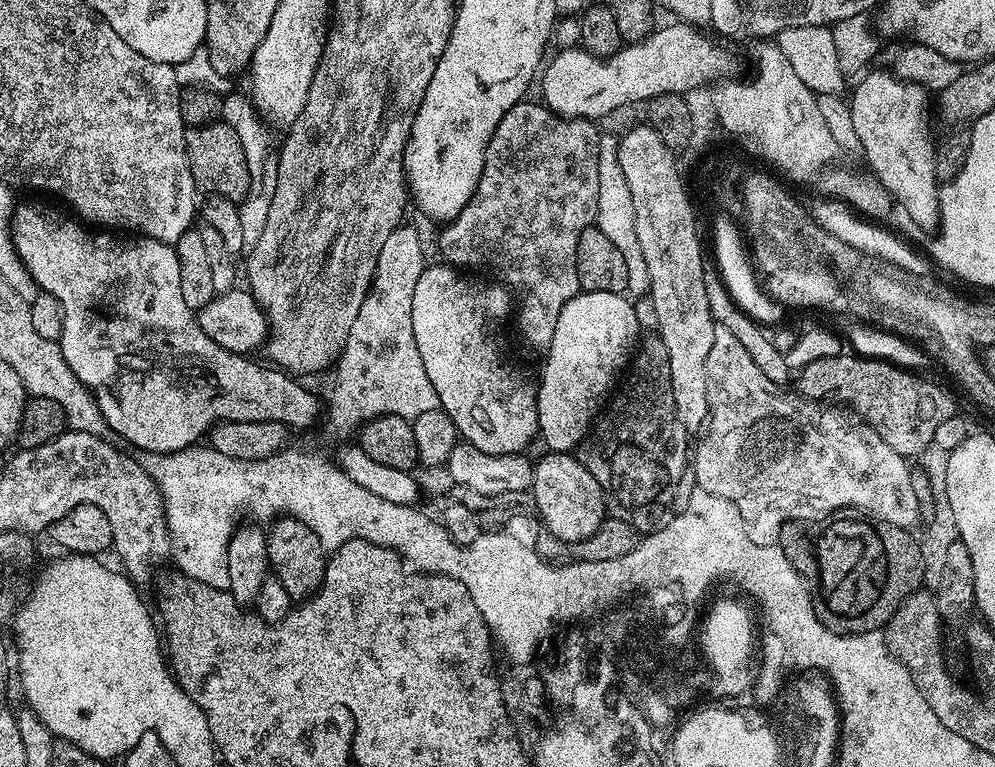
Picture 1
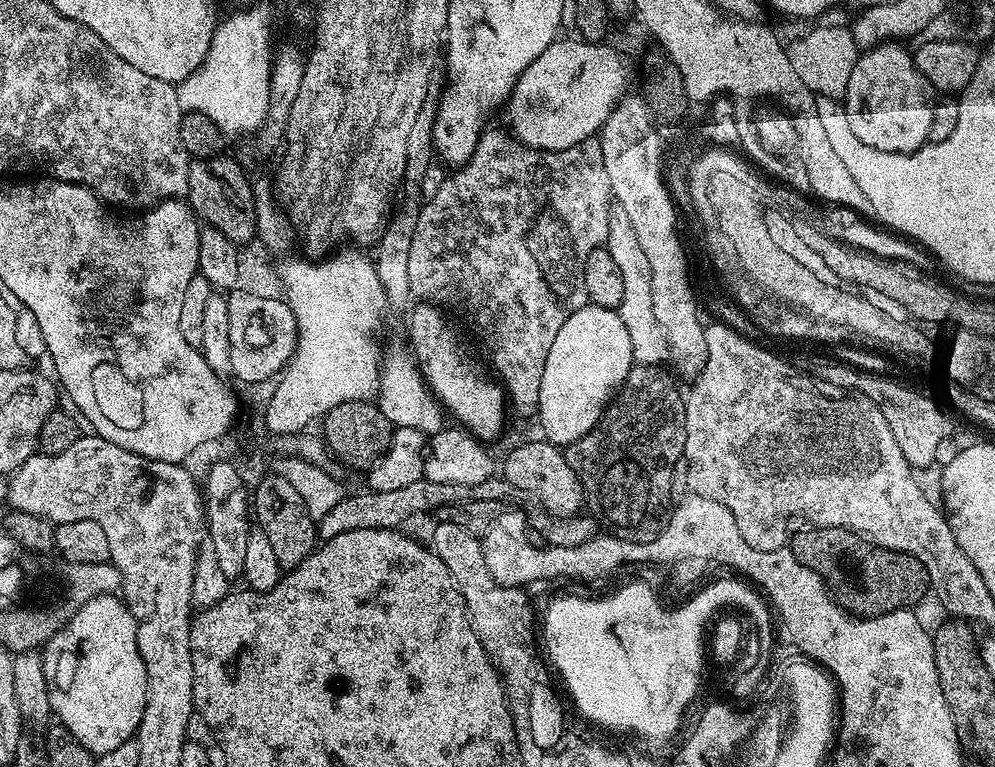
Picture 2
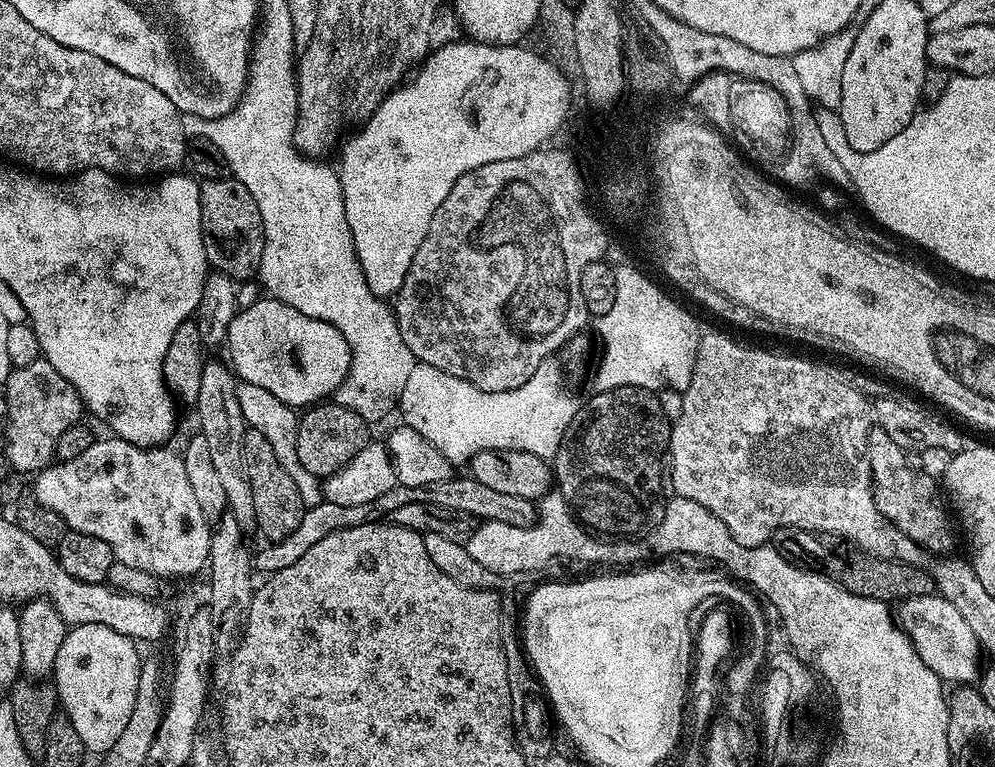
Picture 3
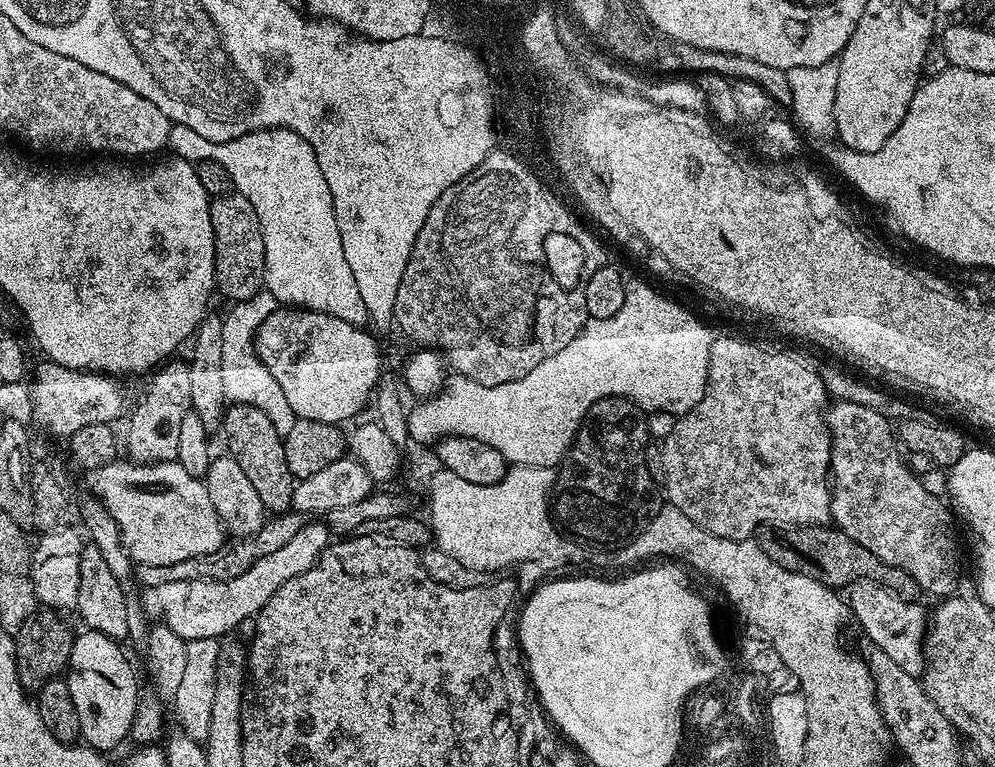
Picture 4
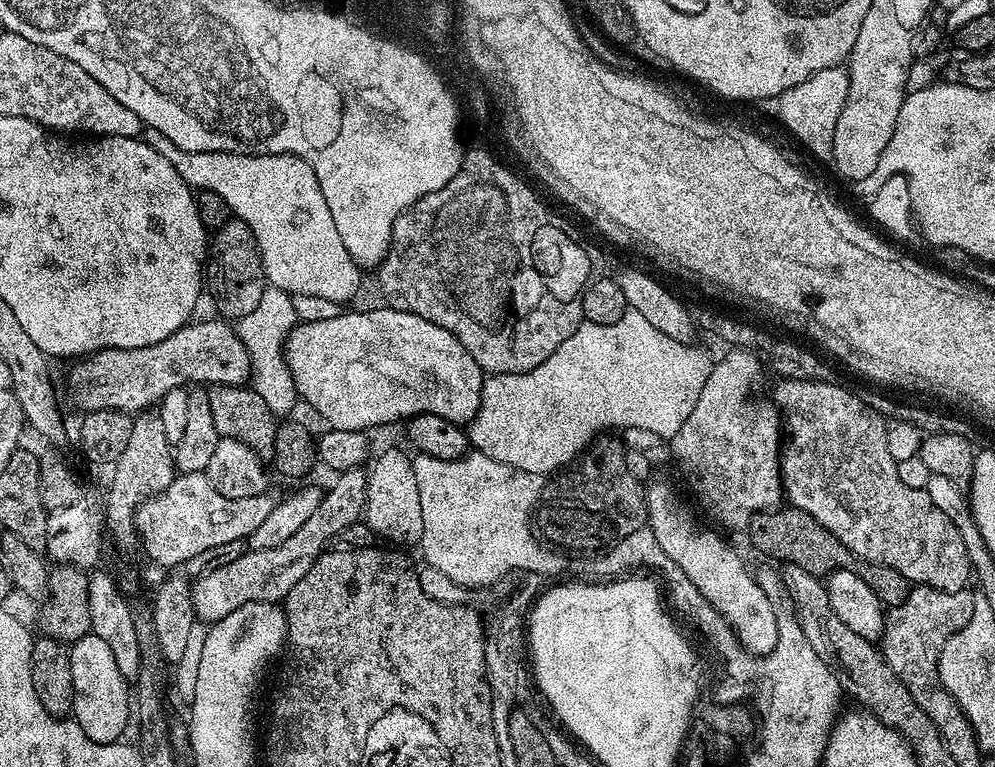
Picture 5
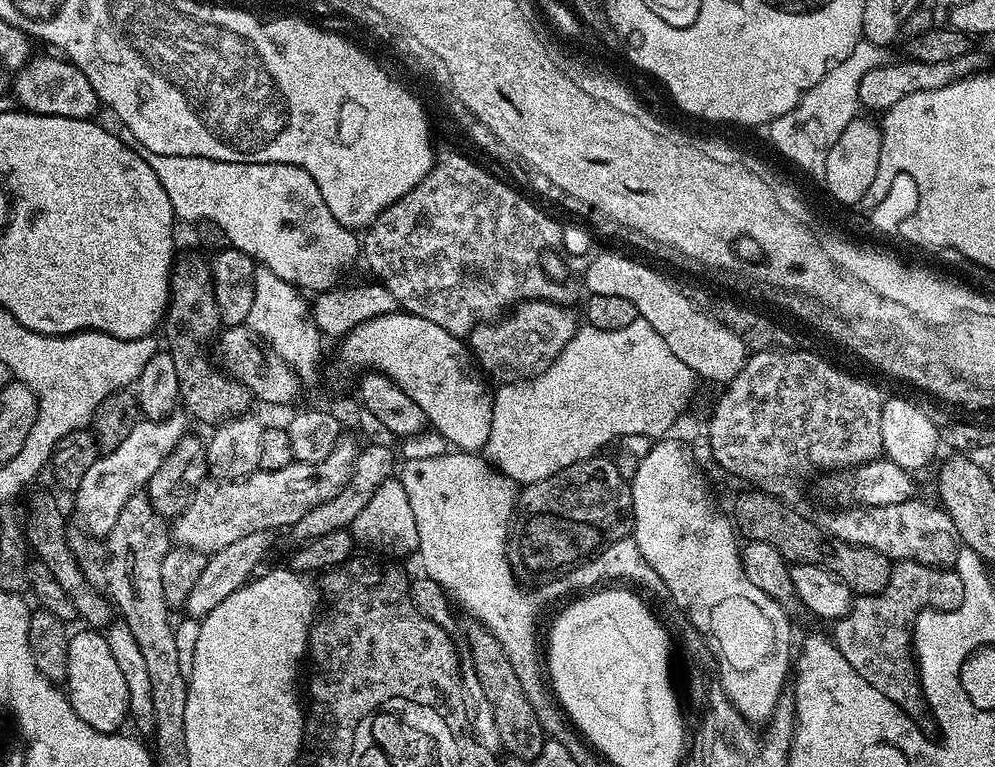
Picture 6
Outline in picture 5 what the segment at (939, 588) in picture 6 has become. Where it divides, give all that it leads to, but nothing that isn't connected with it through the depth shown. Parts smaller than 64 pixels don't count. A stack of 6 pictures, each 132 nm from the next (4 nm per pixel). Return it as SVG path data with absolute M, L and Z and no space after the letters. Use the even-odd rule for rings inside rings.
M925 584L913 587L906 602L891 609L884 621L884 635L878 647L894 674L914 694L921 694L937 679L940 650L974 614L973 593L947 592Z

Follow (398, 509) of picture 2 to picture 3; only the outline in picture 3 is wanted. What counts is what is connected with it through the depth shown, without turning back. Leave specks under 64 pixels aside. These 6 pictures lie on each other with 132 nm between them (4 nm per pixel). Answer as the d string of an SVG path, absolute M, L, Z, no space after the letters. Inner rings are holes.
M471 476L455 477L451 483L441 482L435 486L426 488L402 488L394 487L386 494L382 494L382 498L378 498L372 504L366 506L338 506L334 502L324 500L319 504L305 507L302 514L302 522L298 522L298 526L292 534L286 534L286 538L281 540L273 540L265 543L265 548L255 549L252 557L252 566L257 573L271 574L278 570L286 570L286 566L291 566L293 562L298 562L298 558L302 558L302 554L306 554L306 550L310 550L310 546L315 546L317 542L322 542L322 538L326 538L326 534L330 534L334 530L346 530L350 526L358 526L359 524L371 521L373 517L384 518L388 513L398 510L398 506L406 506L406 502L422 502L423 504L441 504L444 507L454 509L455 512L462 512L469 515L472 508L464 508L464 488L468 488L468 484L475 484L476 488L486 488L482 482L478 482Z

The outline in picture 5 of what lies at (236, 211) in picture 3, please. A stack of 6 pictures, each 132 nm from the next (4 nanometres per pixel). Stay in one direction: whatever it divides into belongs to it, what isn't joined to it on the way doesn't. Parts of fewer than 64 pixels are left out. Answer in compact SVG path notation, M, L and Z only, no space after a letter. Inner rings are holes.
M231 218L214 232L210 240L210 251L206 257L206 288L212 291L212 300L225 321L235 322L246 318L262 302L266 287L264 263L258 250L258 242L246 226L246 222Z

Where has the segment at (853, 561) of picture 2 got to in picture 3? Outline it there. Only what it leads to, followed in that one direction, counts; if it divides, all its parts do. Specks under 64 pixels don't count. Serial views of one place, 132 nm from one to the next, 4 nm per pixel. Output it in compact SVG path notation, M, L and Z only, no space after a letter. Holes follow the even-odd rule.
M800 530L795 533L795 536L797 546L806 555L820 560L819 567L824 575L854 594L885 602L899 602L908 599L909 596L933 595L934 581L927 567L905 566L899 562L877 560L859 550L852 550L848 556L849 545L831 534Z

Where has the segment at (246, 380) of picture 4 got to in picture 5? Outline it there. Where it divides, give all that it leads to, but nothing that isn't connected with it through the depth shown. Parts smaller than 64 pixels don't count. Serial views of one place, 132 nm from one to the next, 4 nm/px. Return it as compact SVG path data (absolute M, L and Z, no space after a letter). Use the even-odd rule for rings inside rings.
M265 287L262 302L258 302L258 307L234 324L242 346L246 346L250 354L250 387L258 394L258 398L262 398L262 402L266 402L266 406L270 406L270 410L278 418L295 413L292 411L295 410L296 404L298 405L294 374L290 374L290 366L284 357L284 343L298 323L295 303L297 304L297 301L281 288Z

